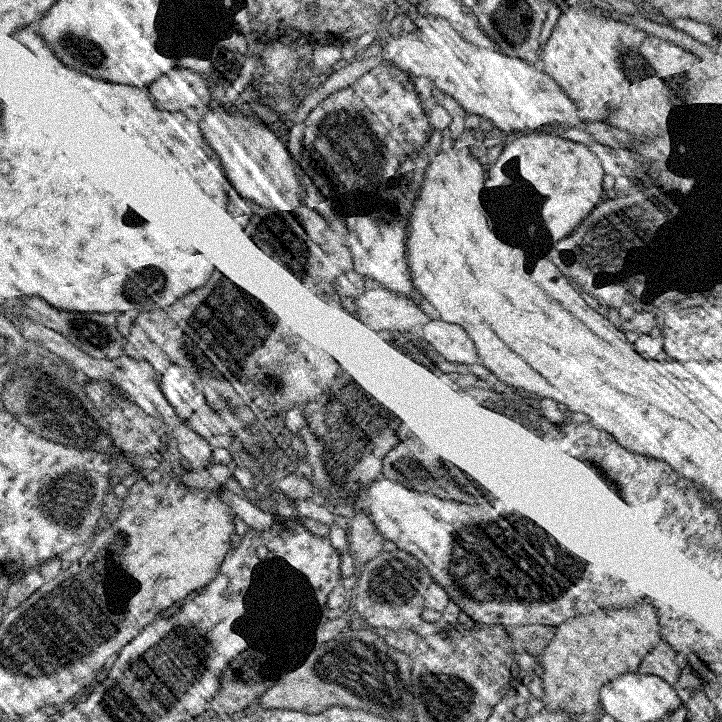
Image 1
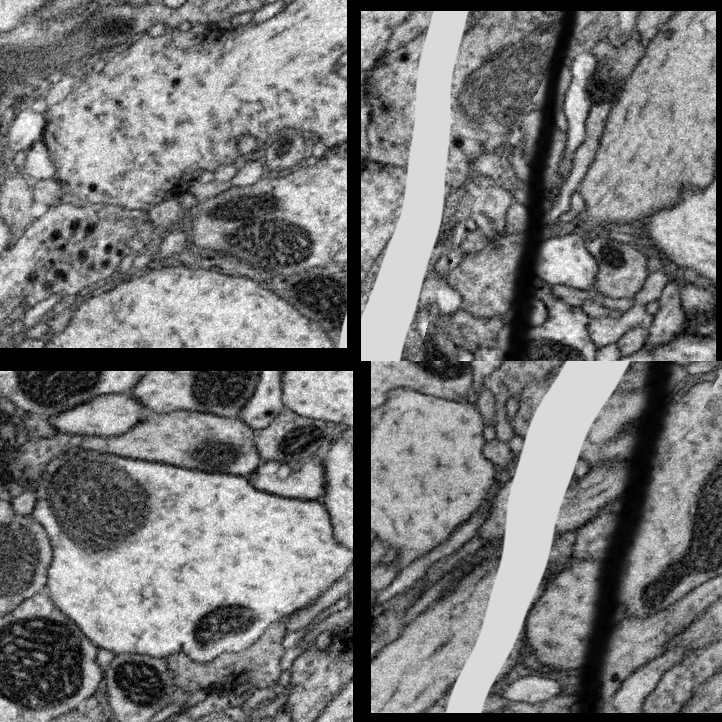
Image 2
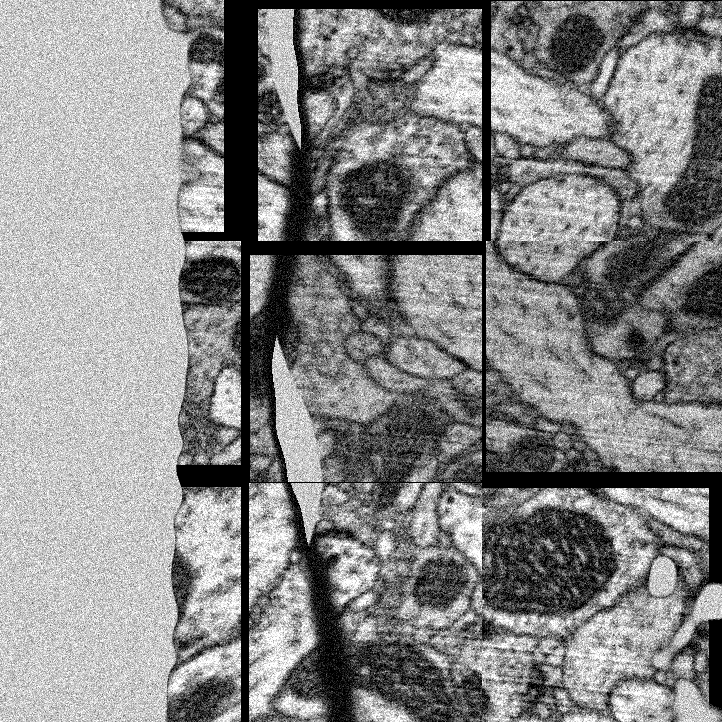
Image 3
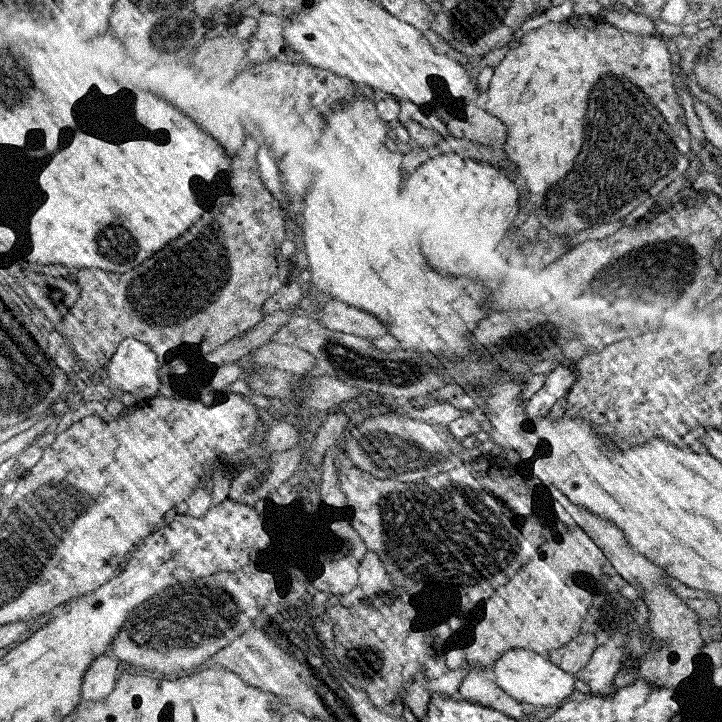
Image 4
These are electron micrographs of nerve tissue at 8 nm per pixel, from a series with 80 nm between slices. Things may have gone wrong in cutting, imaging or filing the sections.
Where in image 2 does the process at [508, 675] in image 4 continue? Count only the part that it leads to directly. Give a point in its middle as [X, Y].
[562, 261]

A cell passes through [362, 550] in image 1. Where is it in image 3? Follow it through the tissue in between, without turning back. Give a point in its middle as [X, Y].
[425, 513]

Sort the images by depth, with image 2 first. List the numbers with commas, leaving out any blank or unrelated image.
2, 4, 3, 1

